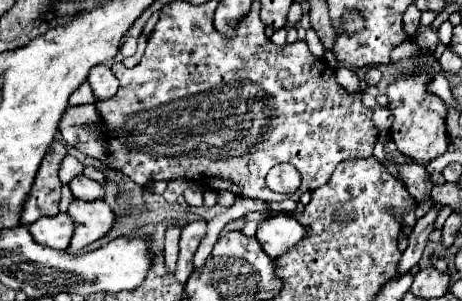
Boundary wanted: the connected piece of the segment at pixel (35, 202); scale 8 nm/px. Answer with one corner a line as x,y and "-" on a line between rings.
54,139
48,153
44,155
38,175
34,179
34,185
30,189
30,195
26,197
26,203
22,207
20,221
22,225
32,225
40,217
52,217
58,215
58,203
62,197
62,183
58,179
60,163
68,155
66,147
60,143
60,139

